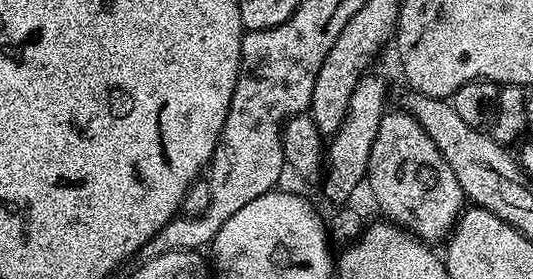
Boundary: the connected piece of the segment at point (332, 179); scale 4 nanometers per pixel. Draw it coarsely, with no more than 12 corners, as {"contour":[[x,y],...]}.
{"contour":[[357,81],[325,151],[323,195],[343,205],[367,177],[387,83]]}

